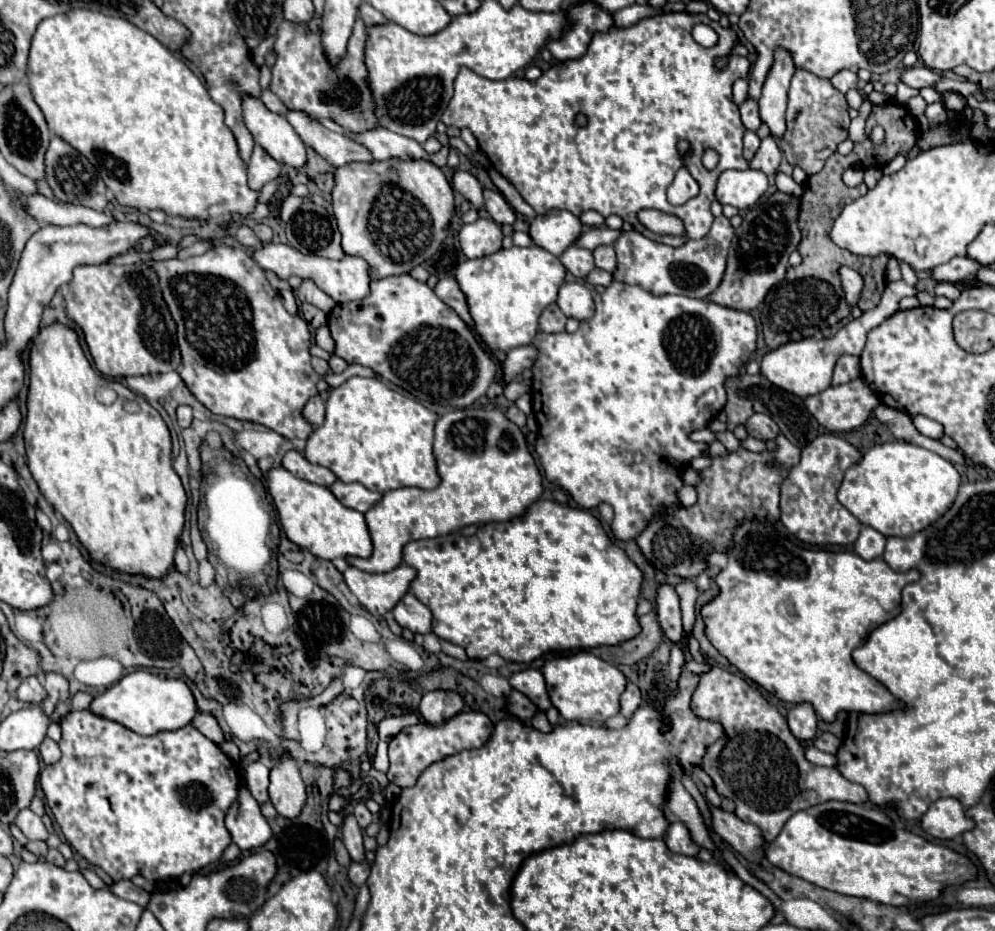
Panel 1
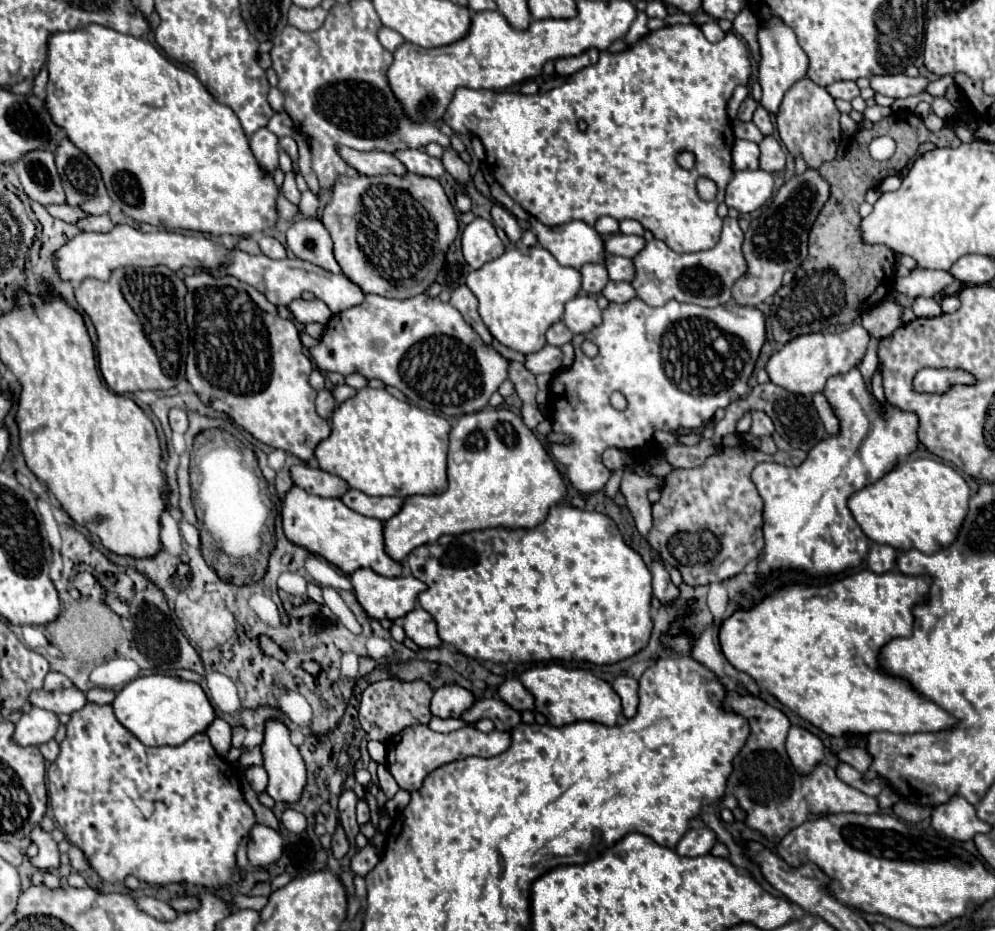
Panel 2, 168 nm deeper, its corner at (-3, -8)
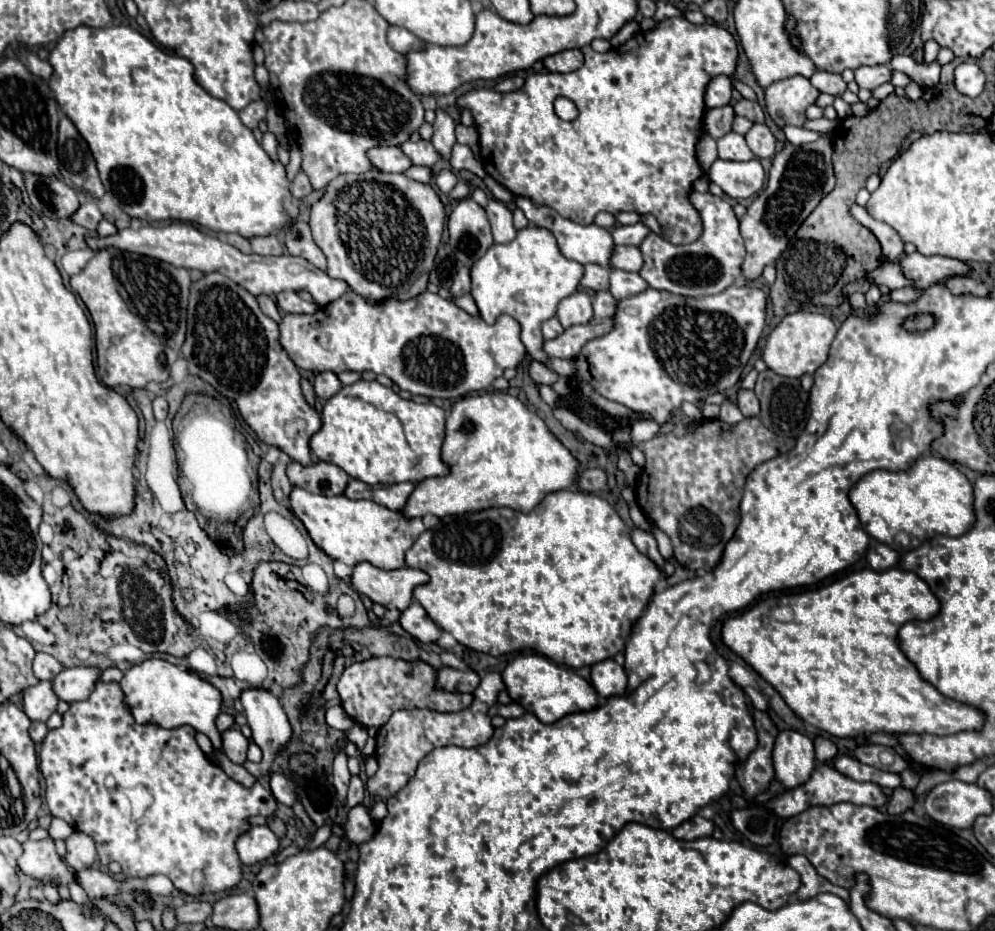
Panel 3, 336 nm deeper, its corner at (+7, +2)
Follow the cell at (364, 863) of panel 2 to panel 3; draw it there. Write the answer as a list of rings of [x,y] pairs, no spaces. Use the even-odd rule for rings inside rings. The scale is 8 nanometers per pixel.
[[[358,803],[358,805],[354,805],[354,807],[350,809],[344,829],[346,829],[348,841],[360,845],[362,841],[368,841],[368,839],[374,835],[376,825],[374,825],[374,821],[372,821],[368,809],[366,809],[362,803]]]

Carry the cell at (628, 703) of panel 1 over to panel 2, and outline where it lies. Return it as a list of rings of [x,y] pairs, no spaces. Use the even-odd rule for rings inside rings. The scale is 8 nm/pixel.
[[[620,675],[620,677],[616,677],[612,687],[622,699],[624,717],[628,717],[628,719],[634,717],[636,709],[638,709],[638,681],[628,677],[628,675]]]

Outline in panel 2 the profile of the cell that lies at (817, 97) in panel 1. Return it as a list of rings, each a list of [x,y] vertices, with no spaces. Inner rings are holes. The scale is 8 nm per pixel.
[[[800,79],[786,91],[780,105],[780,113],[776,117],[776,125],[788,153],[794,159],[802,157],[810,169],[818,169],[822,163],[832,161],[836,157],[836,149],[842,143],[840,111],[832,95],[828,95],[824,87],[816,85],[810,79]]]

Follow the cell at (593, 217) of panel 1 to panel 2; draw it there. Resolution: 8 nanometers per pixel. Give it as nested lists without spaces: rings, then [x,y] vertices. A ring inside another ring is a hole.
[[[600,217],[594,225],[594,229],[600,233],[600,235],[610,235],[610,233],[616,233],[618,231],[618,221],[612,219],[612,217]]]

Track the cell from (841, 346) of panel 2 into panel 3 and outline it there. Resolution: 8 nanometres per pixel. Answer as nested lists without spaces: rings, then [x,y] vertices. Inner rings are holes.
[[[804,308],[792,315],[786,315],[774,327],[770,337],[766,339],[762,359],[774,373],[782,373],[784,377],[798,379],[804,373],[814,373],[826,361],[834,335],[836,335],[836,325],[830,316]]]

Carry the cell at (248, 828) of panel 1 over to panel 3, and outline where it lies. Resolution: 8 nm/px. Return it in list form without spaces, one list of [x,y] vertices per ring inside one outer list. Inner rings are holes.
[[[252,827],[236,841],[236,851],[244,865],[254,865],[270,859],[278,851],[278,837],[270,827]]]

